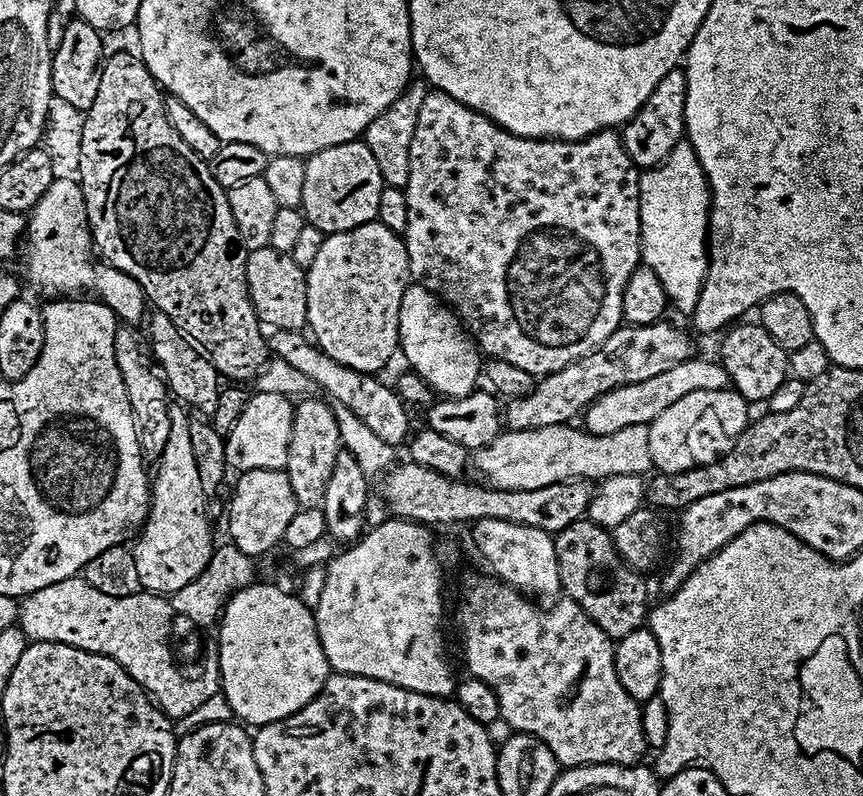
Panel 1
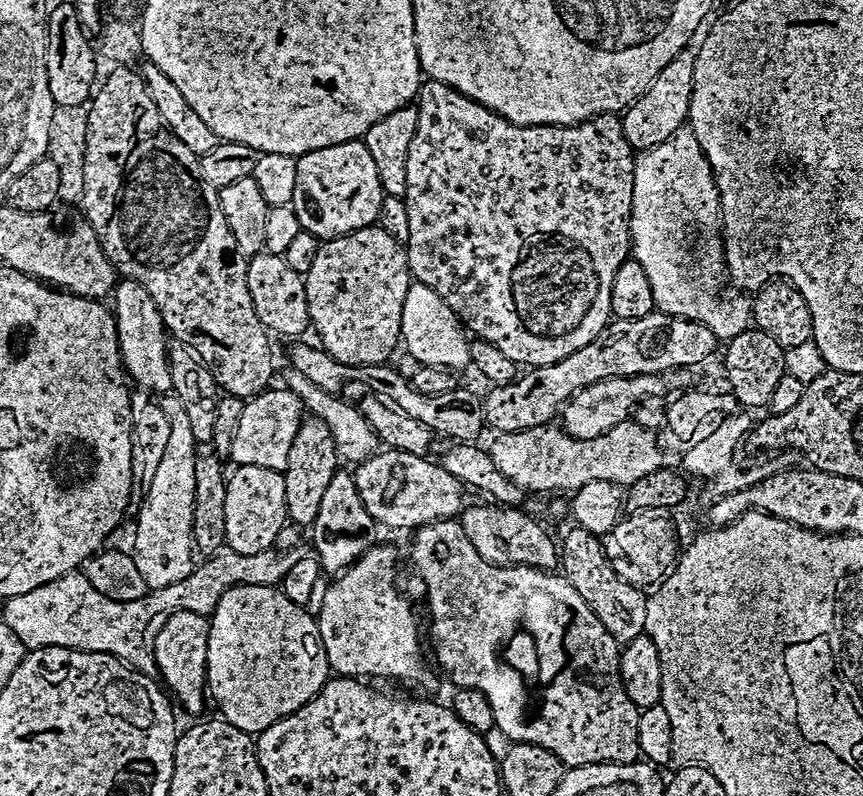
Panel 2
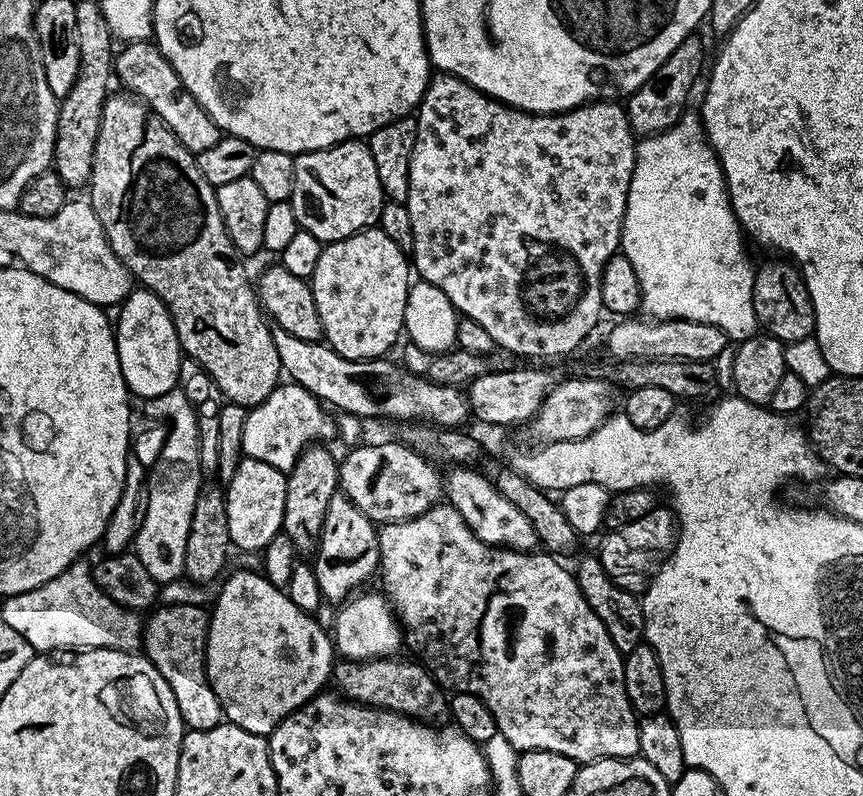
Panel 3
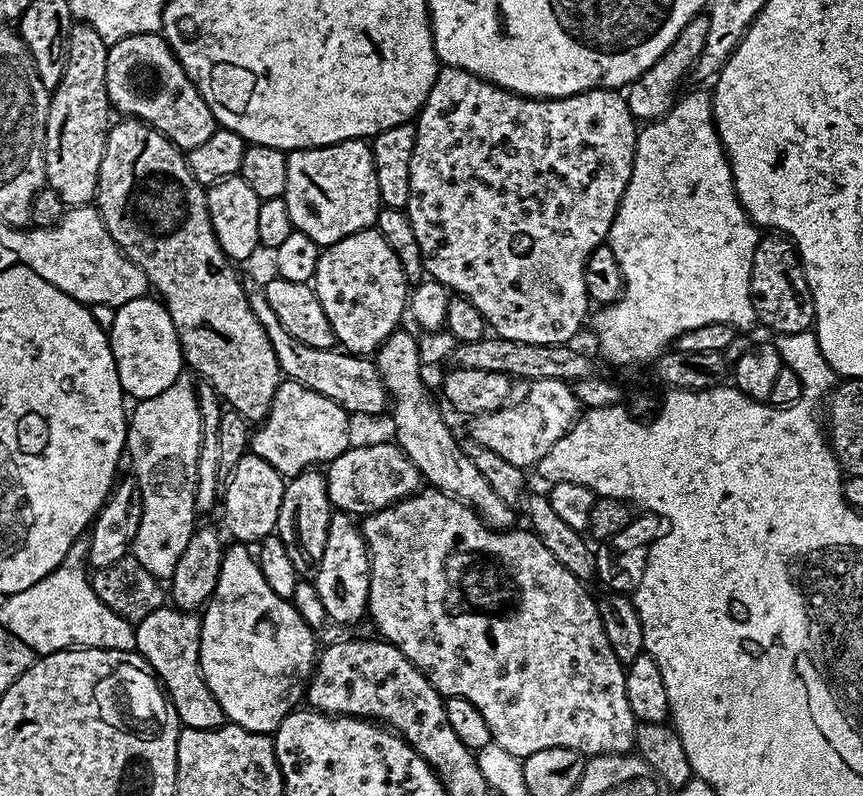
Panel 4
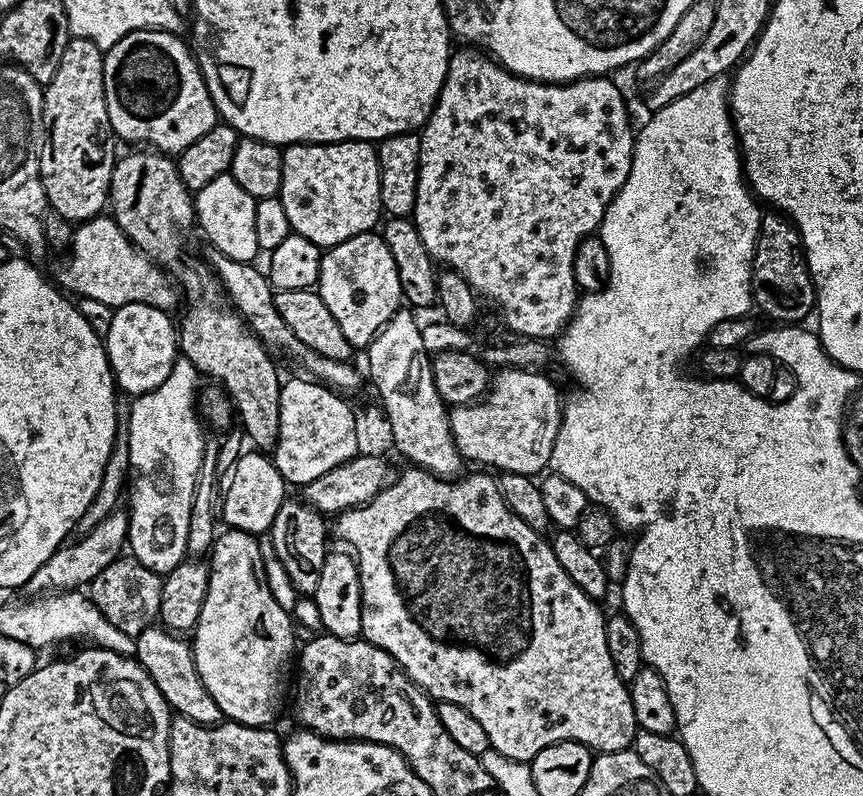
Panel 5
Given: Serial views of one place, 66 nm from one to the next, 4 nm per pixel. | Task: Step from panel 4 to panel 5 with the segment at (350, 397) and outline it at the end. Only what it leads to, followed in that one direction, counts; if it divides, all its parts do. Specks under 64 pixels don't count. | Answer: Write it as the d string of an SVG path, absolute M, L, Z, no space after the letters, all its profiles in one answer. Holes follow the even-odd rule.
M215 250L209 251L209 253L206 260L212 271L216 273L220 287L224 289L227 299L234 305L235 311L240 313L245 324L255 332L258 339L263 340L265 345L271 346L273 349L281 348L282 351L289 352L308 371L305 373L311 379L341 394L349 394L348 392L354 391L359 386L360 372L355 368L355 363L326 358L322 354L302 346L302 342L298 342L298 338L294 338L294 330L290 330L290 326L286 326L282 314L278 314L272 283L261 269L260 272L256 269L255 263L234 262L234 258L226 258L226 254Z

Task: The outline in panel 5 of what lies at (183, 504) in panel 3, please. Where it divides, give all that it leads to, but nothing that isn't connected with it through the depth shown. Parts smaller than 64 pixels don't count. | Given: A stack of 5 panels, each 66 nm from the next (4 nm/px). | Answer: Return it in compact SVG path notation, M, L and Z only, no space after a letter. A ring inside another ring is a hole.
M183 354L177 355L174 366L170 370L170 374L162 381L162 386L154 386L154 390L150 390L146 394L135 397L135 399L131 401L132 409L128 412L128 468L132 471L132 497L128 500L129 506L127 505L127 547L130 549L131 555L135 556L138 562L142 562L142 566L146 566L150 570L154 570L161 574L167 574L170 570L174 570L174 566L178 566L186 559L186 553L188 551L190 506L194 502L196 483L198 482L198 474L200 473L200 467L202 466L204 445L206 443L206 437L200 433L200 424L202 425L202 420L198 415L198 387L196 388L196 379L198 379L198 373L194 366L194 362L190 362L190 358L186 358Z

